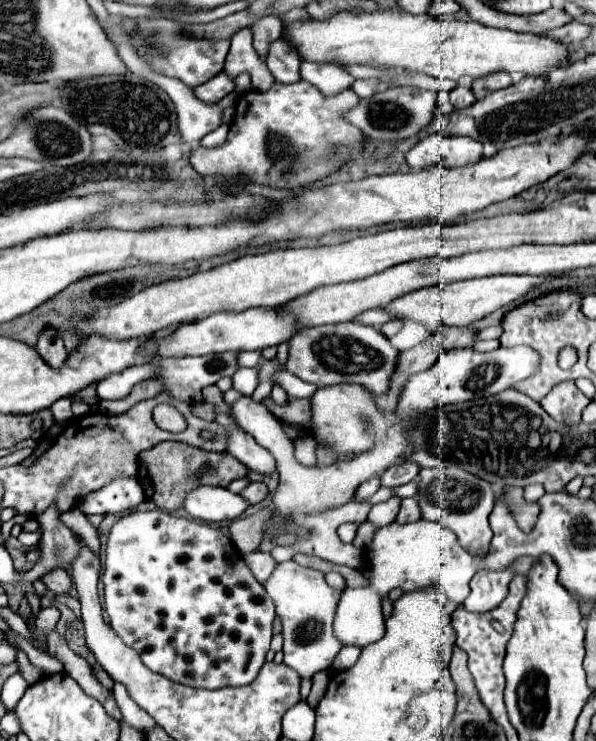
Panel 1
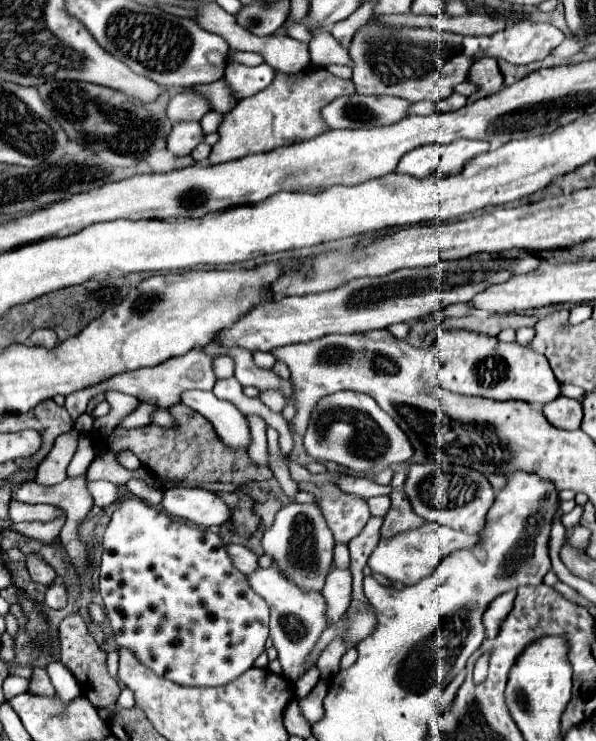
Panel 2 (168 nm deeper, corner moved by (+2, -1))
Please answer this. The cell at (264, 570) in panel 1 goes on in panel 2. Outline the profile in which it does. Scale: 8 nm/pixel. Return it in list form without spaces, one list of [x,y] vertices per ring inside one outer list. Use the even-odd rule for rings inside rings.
[[[226,544],[226,552],[232,560],[232,564],[242,572],[242,574],[250,574],[252,570],[258,568],[258,556],[248,550],[242,544]]]

